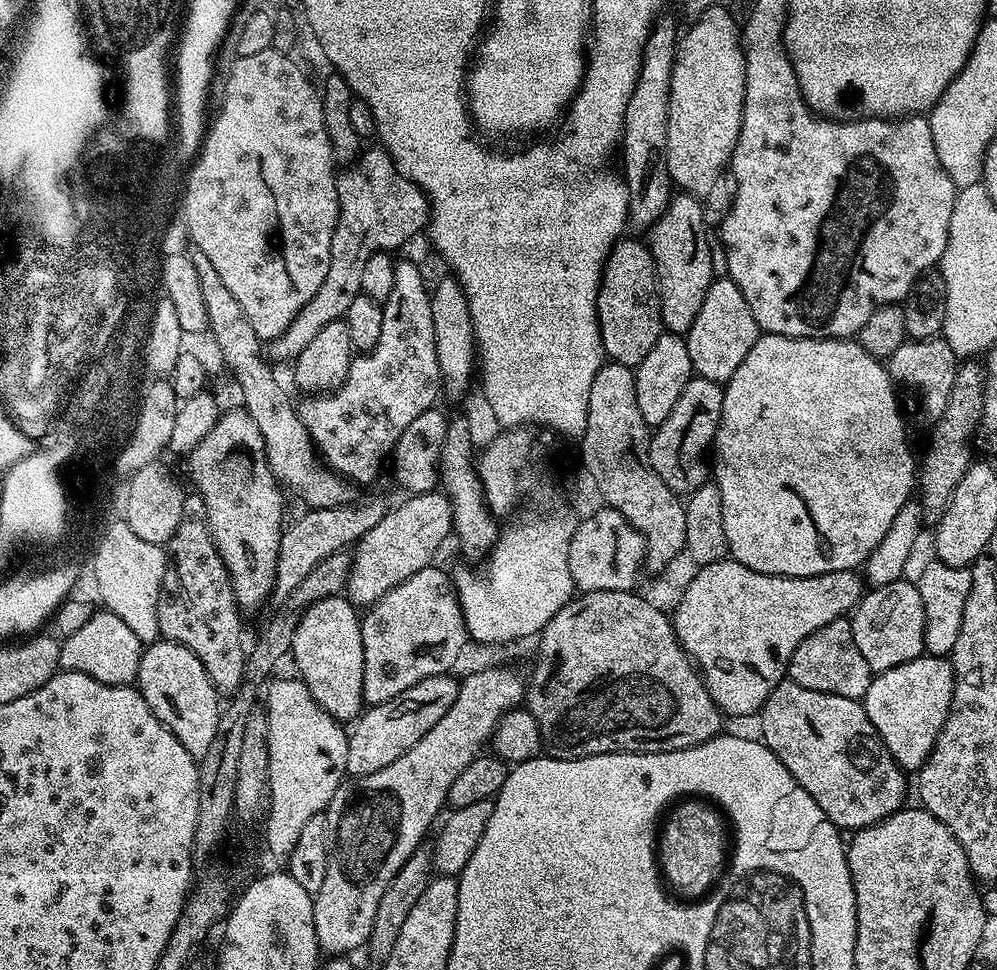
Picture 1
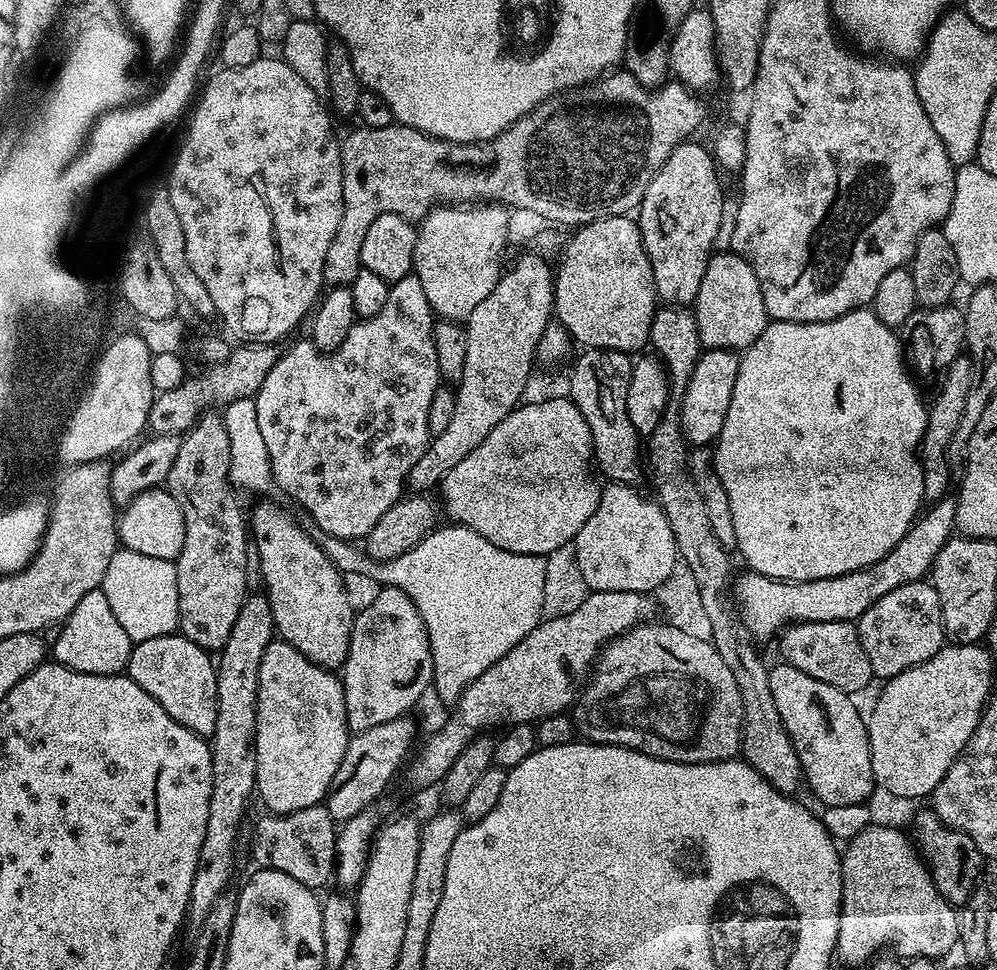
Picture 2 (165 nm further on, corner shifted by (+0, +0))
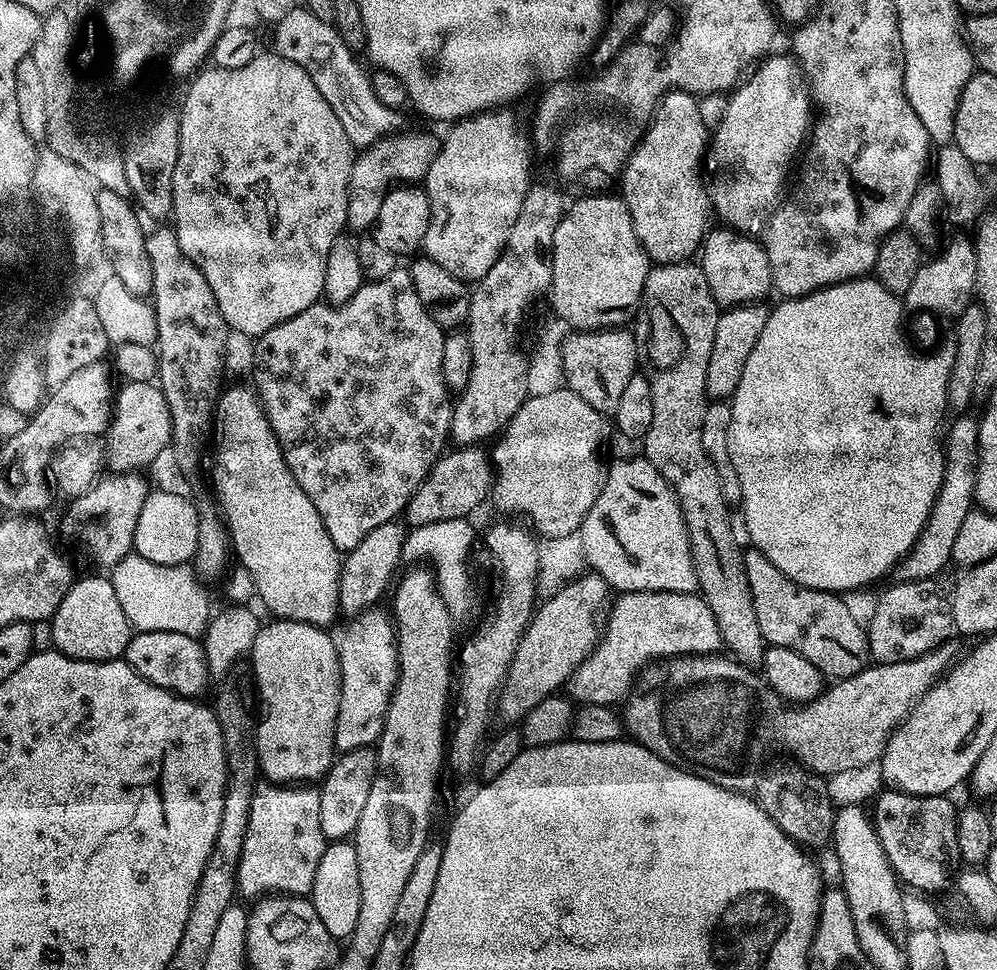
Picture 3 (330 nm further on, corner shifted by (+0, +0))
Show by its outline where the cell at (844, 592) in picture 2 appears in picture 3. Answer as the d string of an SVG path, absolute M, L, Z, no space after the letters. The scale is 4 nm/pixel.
M960 414L956 421L949 423L946 428L946 435L943 437L944 446L944 473L942 474L942 486L938 490L938 498L936 505L932 507L932 513L928 515L928 522L920 537L916 540L916 544L912 547L911 552L900 561L898 565L899 579L919 580L921 582L931 581L931 576L936 576L944 567L949 567L952 551L954 550L954 542L958 539L958 530L962 527L962 521L965 520L966 514L970 514L974 510L974 501L976 499L976 471L978 470L978 462L980 461L980 421L974 415L964 416L968 414Z

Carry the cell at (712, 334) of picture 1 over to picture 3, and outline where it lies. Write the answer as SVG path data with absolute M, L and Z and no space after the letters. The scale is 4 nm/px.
M727 226L713 227L705 235L698 263L706 274L706 282L710 282L716 303L725 309L735 308L737 304L755 304L763 301L767 292L773 291L767 247L759 239Z

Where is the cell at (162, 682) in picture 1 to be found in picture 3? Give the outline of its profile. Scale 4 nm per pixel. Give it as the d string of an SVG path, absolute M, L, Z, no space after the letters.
M174 630L136 632L122 657L146 682L179 696L203 697L204 687L210 684L203 643L195 636L174 634Z

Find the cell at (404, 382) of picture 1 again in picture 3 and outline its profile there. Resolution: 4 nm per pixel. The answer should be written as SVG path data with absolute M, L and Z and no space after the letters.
M397 266L390 274L386 274L386 278L368 280L358 290L358 294L350 298L350 302L318 302L302 310L302 314L294 314L294 318L274 326L274 330L266 330L266 334L255 337L256 349L252 352L253 382L251 381L254 391L260 397L266 418L278 438L280 449L286 458L286 466L290 466L290 474L294 474L298 486L306 490L306 498L314 502L314 510L318 510L318 518L322 518L322 526L326 526L326 534L330 534L330 542L334 542L334 546L342 554L354 550L354 546L358 546L358 542L362 542L362 538L366 538L370 530L396 520L446 451L444 443L449 443L452 430L452 404L442 374L442 342L445 335L445 329L440 328L438 322L434 322L434 318L426 314L426 306L418 302L418 294L414 294L414 282L407 267Z

